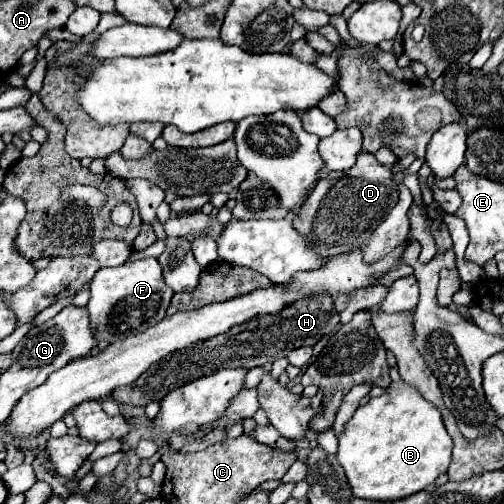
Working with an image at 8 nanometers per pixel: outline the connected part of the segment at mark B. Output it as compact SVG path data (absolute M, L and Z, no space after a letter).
M390 369L390 379L390 387L380 397L356 409L340 437L336 457L344 467L354 497L372 501L410 497L446 473L452 461L452 439L446 433L440 409L426 401L416 387L408 385L398 369Z

